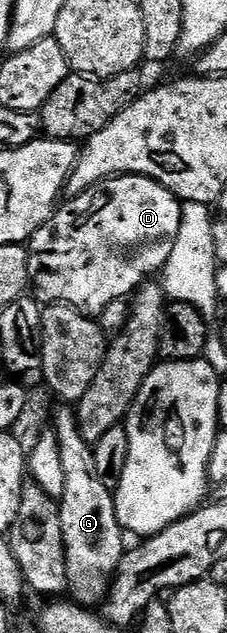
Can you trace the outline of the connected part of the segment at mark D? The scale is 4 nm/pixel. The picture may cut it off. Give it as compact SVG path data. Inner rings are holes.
M112 176L66 202L67 205L56 207L54 216L31 236L27 248L30 287L44 305L67 304L95 318L109 302L127 300L148 278L154 277L154 272L156 275L162 270L169 254L173 254L173 242L177 242L183 204L178 196L148 176Z

